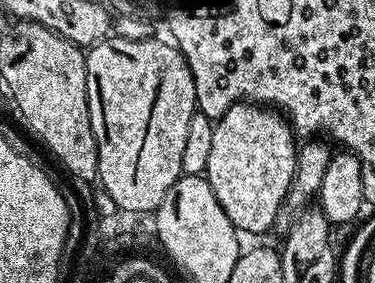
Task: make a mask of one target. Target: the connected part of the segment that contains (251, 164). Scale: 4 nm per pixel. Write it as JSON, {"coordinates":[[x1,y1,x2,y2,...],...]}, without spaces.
{"coordinates":[[238,103,231,106,222,117,216,118,213,130,215,136,211,142,211,156,207,158,203,176,209,182,211,191,215,191,219,207,223,207,227,219,231,219,231,223,242,234,267,232,272,227,277,212,285,205,285,195,289,192,289,184,295,175,299,145,292,125,280,112,270,111,257,103]]}

